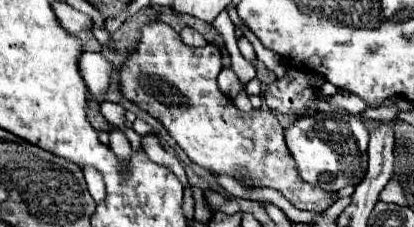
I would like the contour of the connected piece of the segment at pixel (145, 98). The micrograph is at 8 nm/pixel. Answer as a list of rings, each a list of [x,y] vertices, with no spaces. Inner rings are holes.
[[[156,20],[142,28],[142,38],[134,54],[120,70],[120,88],[128,100],[162,122],[194,164],[232,178],[236,178],[238,172],[248,172],[250,186],[274,188],[298,210],[328,210],[338,194],[320,190],[298,178],[294,160],[284,142],[284,130],[274,112],[262,108],[250,114],[240,112],[232,100],[222,96],[216,84],[220,70],[222,60],[216,46],[190,48],[178,38],[176,30]]]

